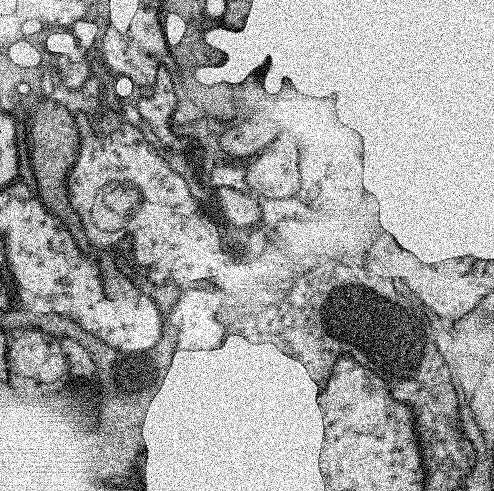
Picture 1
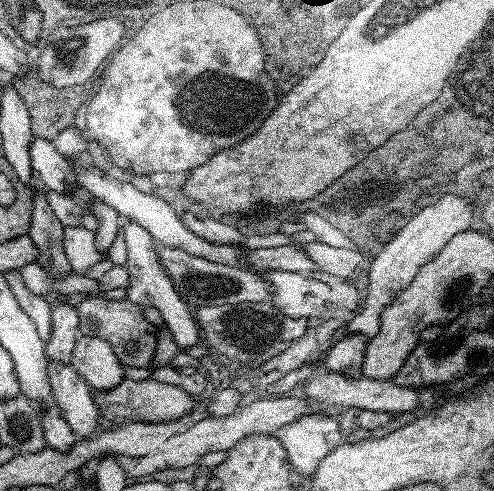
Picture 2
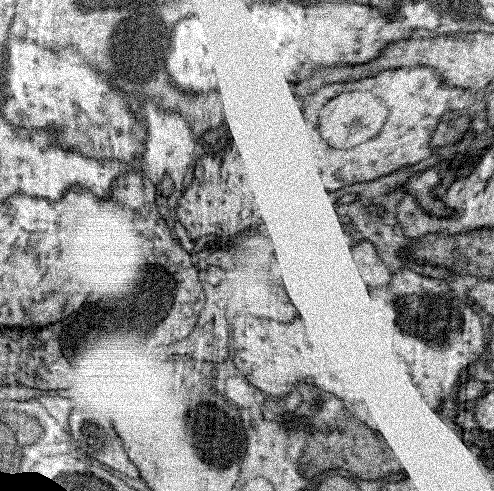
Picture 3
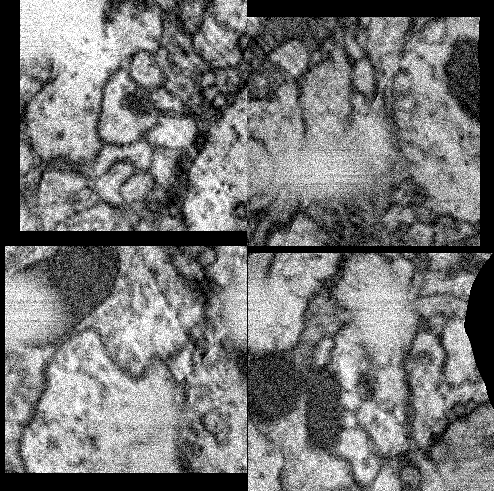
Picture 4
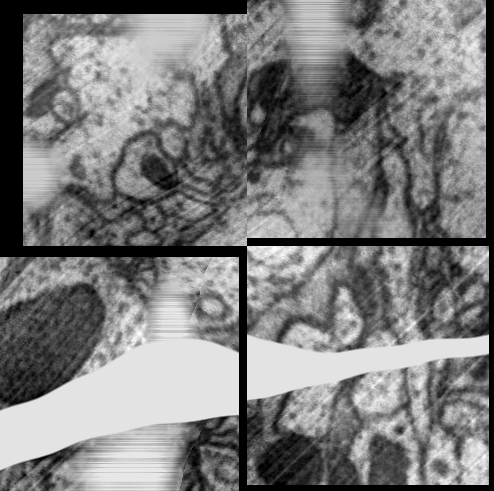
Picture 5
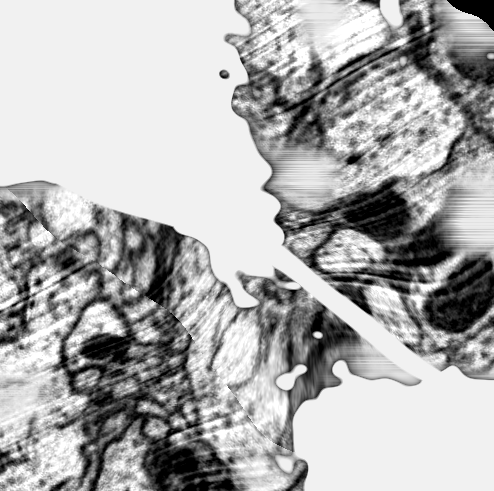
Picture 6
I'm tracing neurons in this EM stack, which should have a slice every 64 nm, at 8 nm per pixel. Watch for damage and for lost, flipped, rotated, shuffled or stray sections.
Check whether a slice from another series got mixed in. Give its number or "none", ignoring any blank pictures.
2

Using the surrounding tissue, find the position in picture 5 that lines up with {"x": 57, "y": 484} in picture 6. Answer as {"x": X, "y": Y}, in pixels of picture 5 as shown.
{"x": 223, "y": 38}

